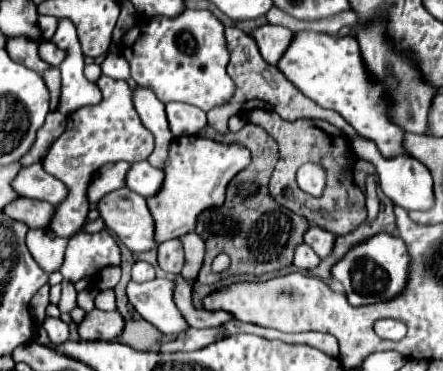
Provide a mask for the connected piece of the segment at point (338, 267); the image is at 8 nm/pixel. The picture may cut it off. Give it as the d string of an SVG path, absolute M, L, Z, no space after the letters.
M377 233L369 239L355 243L331 267L331 275L333 279L341 281L341 285L345 287L347 301L359 307L359 305L371 305L395 297L395 293L399 293L407 283L407 265L409 265L409 257L403 239L389 233Z

